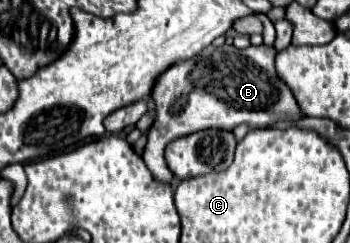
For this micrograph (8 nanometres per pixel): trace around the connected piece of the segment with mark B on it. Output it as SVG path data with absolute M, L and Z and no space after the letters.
M228 44L220 48L208 46L196 54L196 58L178 62L156 80L152 88L152 98L156 102L156 120L148 130L148 144L142 154L154 180L172 184L174 176L164 164L164 148L168 142L180 136L208 128L234 130L234 126L240 124L248 124L254 130L274 126L274 122L282 120L298 122L300 118L306 118L300 112L292 90L288 90L288 86L284 86L276 74L276 54L276 48L264 44L248 46L244 50Z

